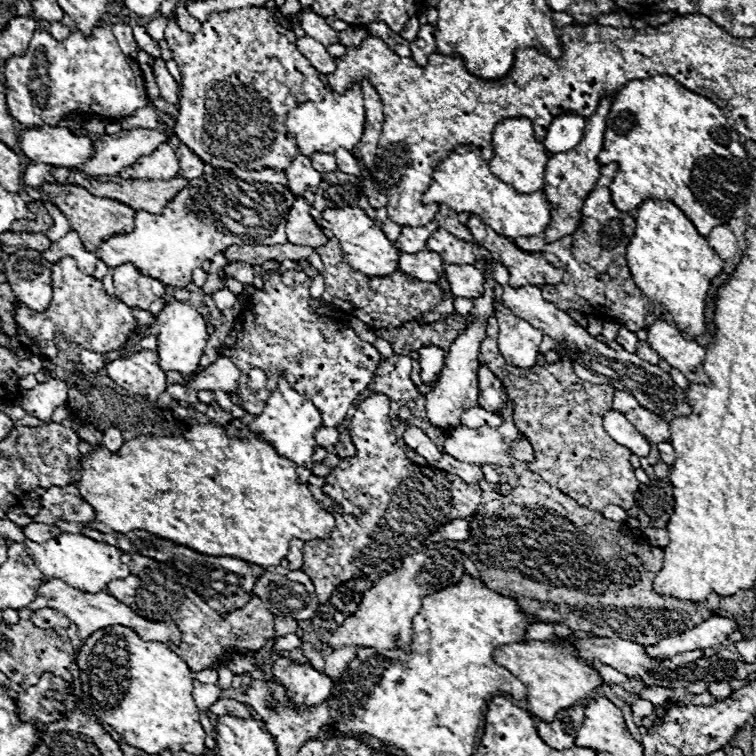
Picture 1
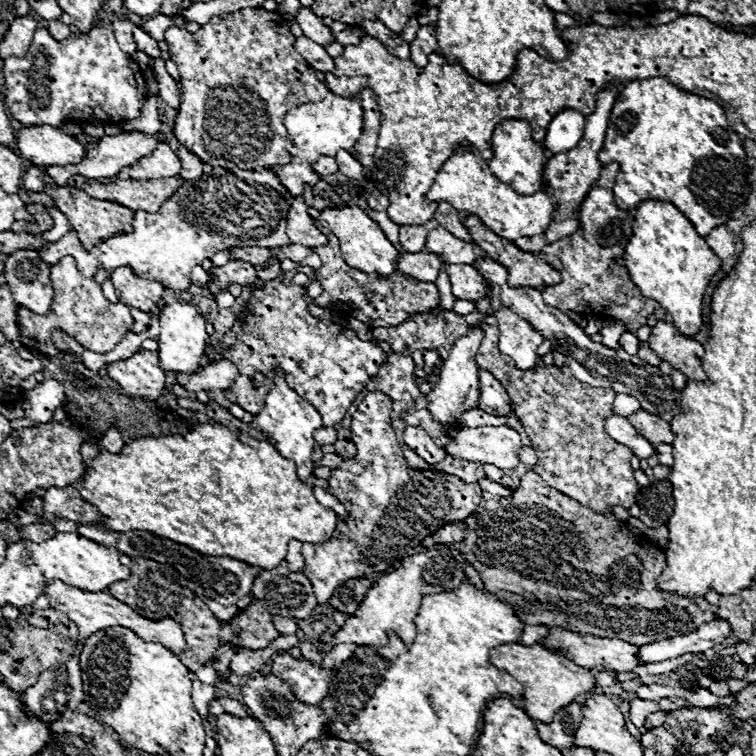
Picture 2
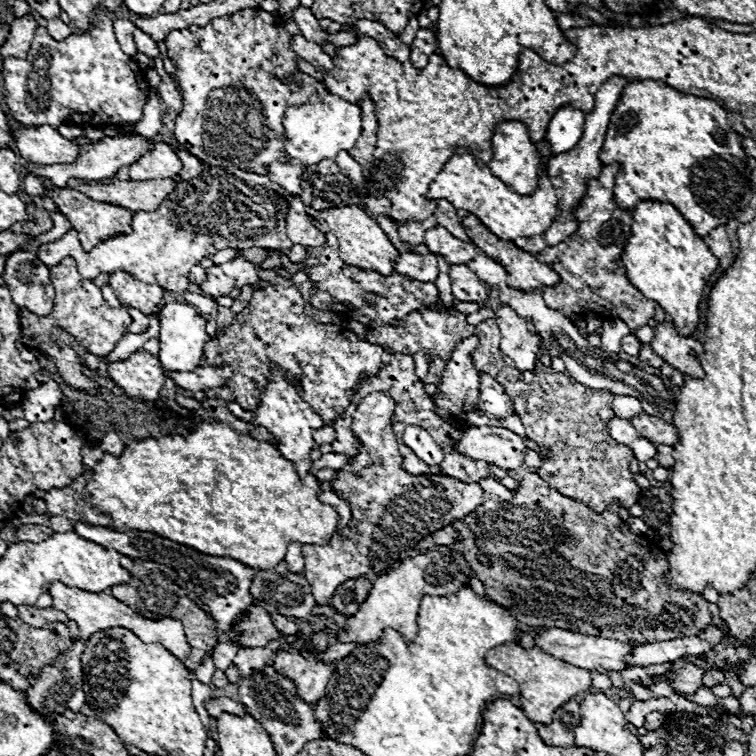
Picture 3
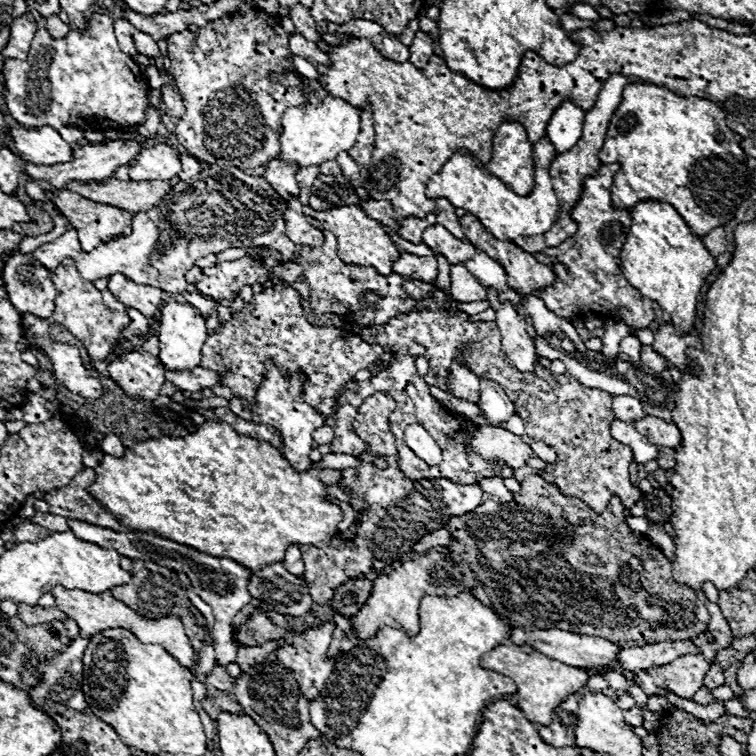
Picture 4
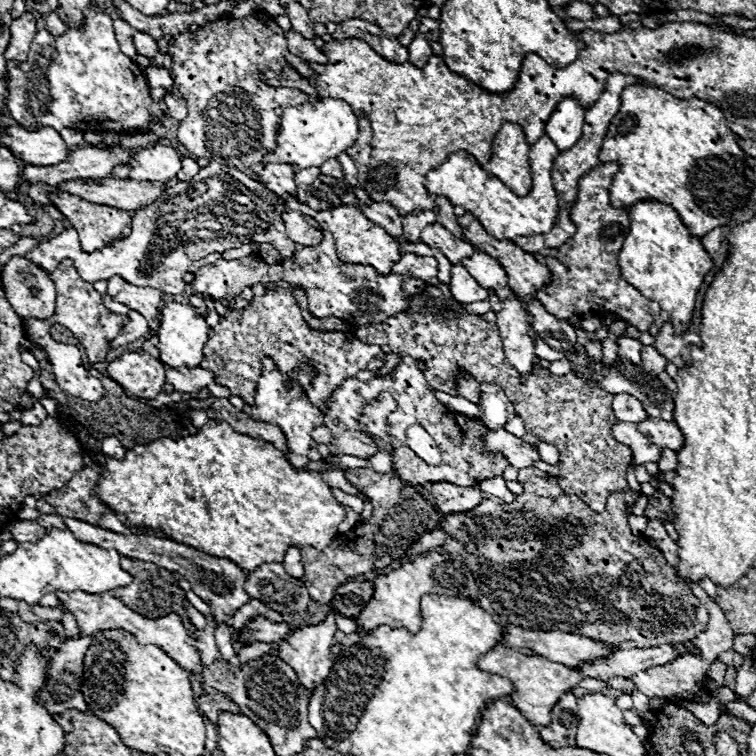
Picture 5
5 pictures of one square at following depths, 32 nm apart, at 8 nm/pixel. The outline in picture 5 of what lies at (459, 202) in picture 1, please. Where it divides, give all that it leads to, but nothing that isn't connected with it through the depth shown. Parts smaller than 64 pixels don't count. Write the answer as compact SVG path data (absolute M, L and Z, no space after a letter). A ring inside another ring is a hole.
M542 136L538 142L532 144L532 148L536 148L536 164L542 164L542 170L536 170L534 184L528 196L516 196L498 178L488 174L468 152L456 152L442 166L432 170L426 178L426 190L432 196L446 196L454 206L462 206L466 212L474 214L486 228L486 232L496 240L514 240L516 236L546 234L550 232L558 216L558 200L552 186L550 170L560 150L548 136Z

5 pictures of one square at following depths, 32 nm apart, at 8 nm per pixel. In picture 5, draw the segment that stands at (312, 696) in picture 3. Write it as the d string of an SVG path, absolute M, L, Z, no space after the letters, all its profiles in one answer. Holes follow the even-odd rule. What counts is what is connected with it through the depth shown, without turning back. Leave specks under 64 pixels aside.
M330 612L326 616L326 620L318 626L306 626L302 630L296 630L290 634L288 640L284 640L278 648L278 654L280 654L280 660L284 660L288 666L292 666L292 670L296 672L302 688L308 692L308 696L312 696L314 688L318 688L328 672L332 670L332 660L336 658L336 654L342 650L340 646L332 646L332 636L336 632L336 622L334 622L334 612Z

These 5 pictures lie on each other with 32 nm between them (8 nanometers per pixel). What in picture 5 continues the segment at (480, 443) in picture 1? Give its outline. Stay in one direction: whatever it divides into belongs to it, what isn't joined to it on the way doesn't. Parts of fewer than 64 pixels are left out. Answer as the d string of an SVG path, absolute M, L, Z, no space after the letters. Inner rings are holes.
M488 428L482 442L484 442L484 452L502 452L502 456L514 468L530 468L534 460L540 460L538 452L532 444L520 440L518 436L506 432L506 430Z

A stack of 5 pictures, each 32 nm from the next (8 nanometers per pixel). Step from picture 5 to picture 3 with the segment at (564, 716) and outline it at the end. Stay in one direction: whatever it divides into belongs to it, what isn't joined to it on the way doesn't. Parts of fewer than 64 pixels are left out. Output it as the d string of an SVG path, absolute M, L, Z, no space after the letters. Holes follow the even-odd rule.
M572 698L554 712L550 724L536 724L540 738L558 748L574 746L574 728L580 724L580 704Z

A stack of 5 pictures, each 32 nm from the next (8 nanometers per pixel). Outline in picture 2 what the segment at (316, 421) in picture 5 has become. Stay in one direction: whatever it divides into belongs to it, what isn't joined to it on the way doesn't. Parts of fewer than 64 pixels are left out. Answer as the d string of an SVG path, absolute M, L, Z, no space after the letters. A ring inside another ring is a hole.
M276 374L274 386L272 386L272 390L268 392L268 396L264 400L264 408L252 420L252 428L264 432L268 436L268 440L274 444L274 448L280 452L280 456L288 456L288 460L292 460L296 464L300 480L306 480L308 476L312 476L314 462L312 462L310 456L312 456L314 446L316 446L312 434L320 426L322 426L322 420L320 420L318 410L308 400L298 396L288 386L288 382L284 380L282 374Z

